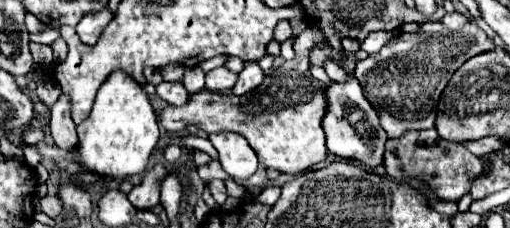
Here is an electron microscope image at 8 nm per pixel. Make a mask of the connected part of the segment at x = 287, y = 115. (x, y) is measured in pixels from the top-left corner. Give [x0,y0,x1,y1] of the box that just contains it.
[159,25,327,175]

